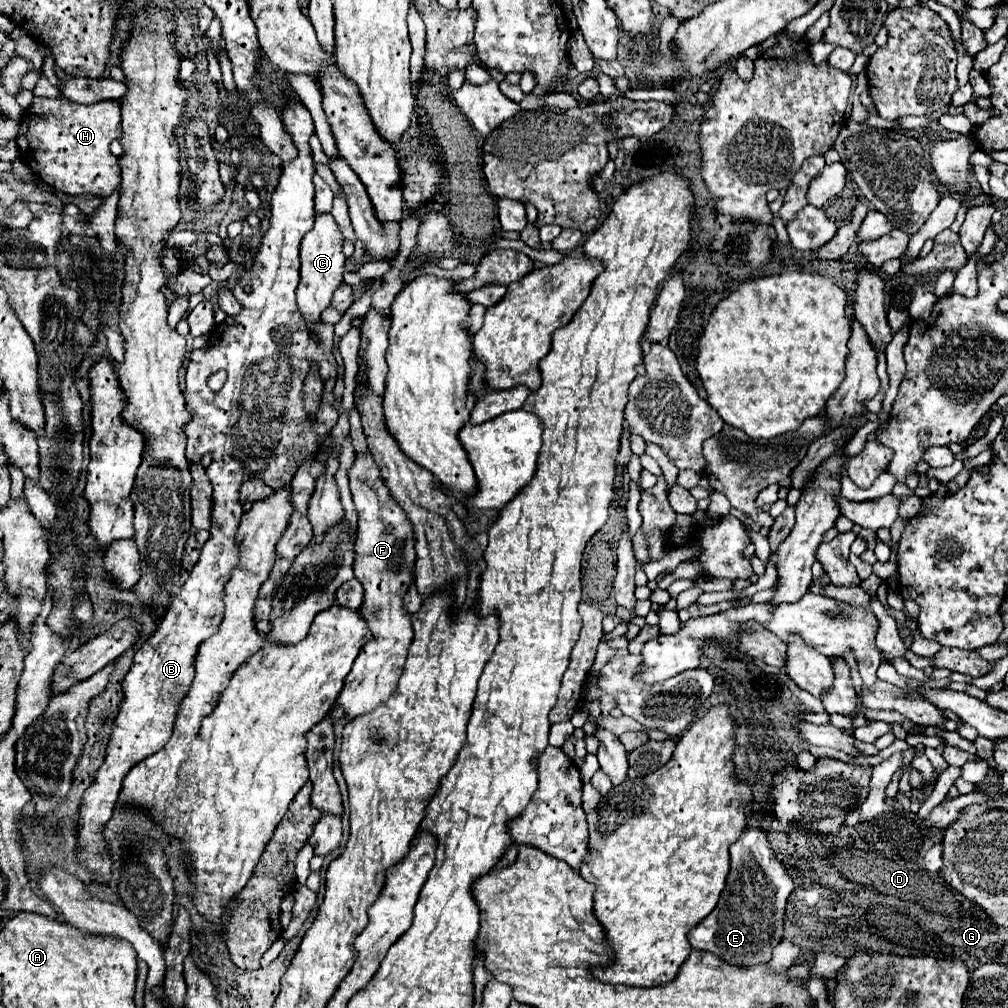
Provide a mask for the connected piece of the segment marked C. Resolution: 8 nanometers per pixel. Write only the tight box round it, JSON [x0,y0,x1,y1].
[296,215,346,337]

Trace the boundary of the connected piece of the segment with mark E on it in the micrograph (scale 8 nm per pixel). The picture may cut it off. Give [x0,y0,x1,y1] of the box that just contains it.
[690,821,794,967]

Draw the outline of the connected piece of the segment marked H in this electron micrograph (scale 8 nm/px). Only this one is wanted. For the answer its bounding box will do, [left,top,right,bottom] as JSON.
[16,97,120,199]

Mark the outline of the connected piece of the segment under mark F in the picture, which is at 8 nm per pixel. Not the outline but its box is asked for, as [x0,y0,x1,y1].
[338,451,416,719]

